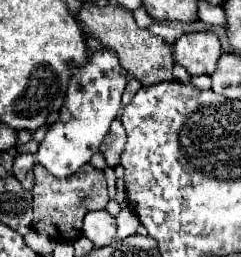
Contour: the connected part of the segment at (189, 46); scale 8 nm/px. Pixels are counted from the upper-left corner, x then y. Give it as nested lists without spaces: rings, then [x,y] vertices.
[[[186,33],[174,43],[174,59],[190,75],[212,75],[220,55],[220,41],[214,33]]]

